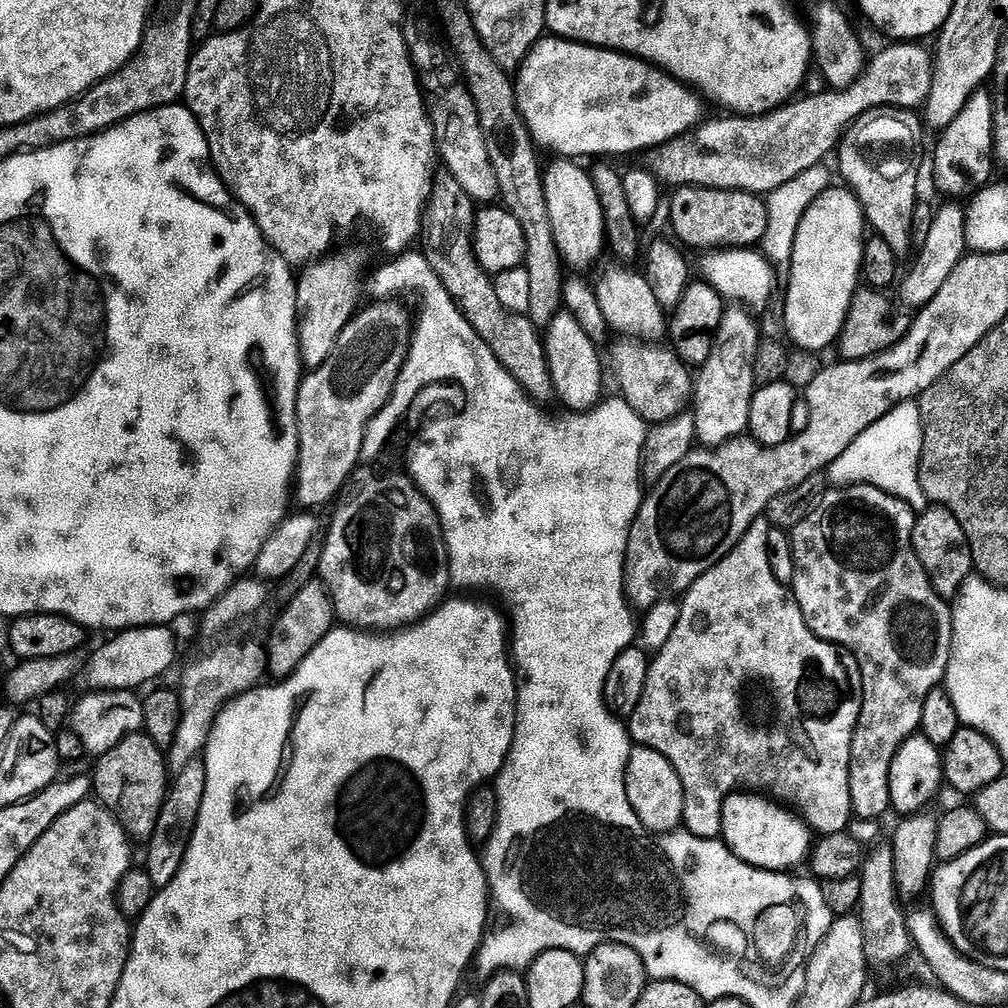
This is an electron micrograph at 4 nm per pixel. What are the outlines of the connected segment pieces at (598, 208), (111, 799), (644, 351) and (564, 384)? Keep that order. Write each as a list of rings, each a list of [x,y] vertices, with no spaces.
[[[556,158],[543,173],[550,220],[554,226],[556,244],[561,255],[571,264],[592,264],[606,248],[603,206],[594,188],[589,169],[579,168],[572,158]]]
[[[138,731],[118,742],[118,746],[107,752],[99,764],[100,769],[96,772],[96,778],[104,790],[103,803],[118,813],[133,837],[151,837],[160,820],[160,811],[163,810],[170,793],[170,764],[166,759],[165,749],[155,744],[151,736]]]
[[[639,338],[618,340],[612,348],[612,364],[616,367],[616,376],[624,391],[621,392],[623,399],[632,405],[638,415],[648,422],[661,425],[679,416],[693,403],[694,376],[690,374],[689,365],[671,347],[656,348],[660,346],[653,346]]]
[[[560,310],[551,317],[552,325],[546,328],[548,365],[556,383],[556,393],[573,413],[587,412],[601,403],[604,392],[604,364],[600,352],[592,341],[593,333],[581,324],[572,312]]]

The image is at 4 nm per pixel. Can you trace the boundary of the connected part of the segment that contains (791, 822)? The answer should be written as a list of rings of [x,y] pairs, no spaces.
[[[737,794],[731,797],[730,807],[726,812],[726,823],[722,828],[722,836],[729,848],[746,864],[753,864],[756,868],[764,868],[768,872],[783,872],[792,870],[795,864],[809,859],[814,843],[813,833],[807,824],[789,810],[785,805],[763,794]]]

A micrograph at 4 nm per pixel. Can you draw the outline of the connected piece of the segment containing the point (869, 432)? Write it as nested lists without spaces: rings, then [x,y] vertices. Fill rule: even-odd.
[[[905,400],[903,404],[889,410],[878,422],[874,422],[850,445],[827,469],[826,475],[833,485],[850,488],[869,484],[872,490],[880,489],[904,500],[915,510],[929,507],[930,501],[920,485],[920,459],[924,453],[924,419],[920,417],[920,405],[916,400]]]

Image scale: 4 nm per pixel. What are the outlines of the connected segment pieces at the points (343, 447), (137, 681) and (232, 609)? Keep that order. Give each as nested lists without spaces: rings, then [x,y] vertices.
[[[376,302],[373,308],[366,312],[361,311],[352,317],[352,321],[342,330],[342,334],[336,343],[336,350],[332,357],[325,362],[321,368],[309,371],[300,382],[300,400],[296,403],[296,417],[300,423],[300,460],[296,463],[296,474],[294,477],[294,500],[301,504],[301,509],[316,510],[312,508],[320,508],[323,504],[328,504],[340,491],[344,488],[344,483],[352,476],[352,471],[356,468],[356,463],[360,460],[360,455],[366,452],[366,441],[368,438],[368,425],[372,423],[372,419],[378,415],[384,408],[384,405],[393,399],[396,384],[399,383],[399,374],[404,366],[404,361],[408,357],[408,351],[412,342],[412,333],[414,327],[413,317],[408,317],[408,312],[399,302]]]
[[[149,626],[147,628],[130,628],[121,631],[105,648],[96,652],[92,665],[87,665],[86,672],[92,675],[91,687],[96,690],[140,690],[143,684],[156,680],[176,660],[176,636],[168,626]]]
[[[241,578],[203,613],[204,619],[204,653],[189,666],[184,672],[184,681],[178,685],[180,694],[180,705],[183,712],[180,715],[180,726],[178,734],[174,738],[174,742],[170,746],[170,764],[173,769],[184,770],[193,763],[192,760],[196,755],[203,753],[212,739],[213,729],[216,727],[216,720],[233,701],[239,699],[245,693],[253,691],[269,675],[270,670],[262,670],[262,668],[270,668],[270,656],[265,647],[255,644],[255,641],[244,640],[240,643],[236,632],[232,629],[233,624],[240,624],[243,620],[248,620],[264,603],[268,600],[268,588],[263,579],[248,580],[252,578]]]

